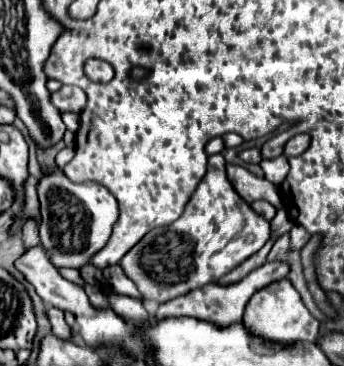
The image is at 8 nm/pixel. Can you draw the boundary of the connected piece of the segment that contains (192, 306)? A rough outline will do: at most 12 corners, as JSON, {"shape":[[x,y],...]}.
{"shape":[[273,260],[237,284],[207,284],[159,306],[157,318],[195,316],[219,326],[243,318],[263,286],[289,274]]}

